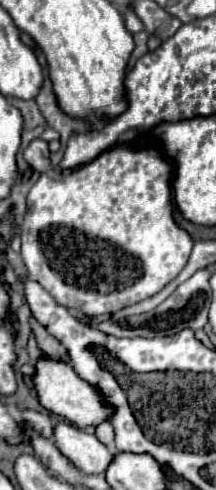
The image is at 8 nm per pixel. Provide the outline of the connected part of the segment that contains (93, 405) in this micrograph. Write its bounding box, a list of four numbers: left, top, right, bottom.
[32,358,114,428]

